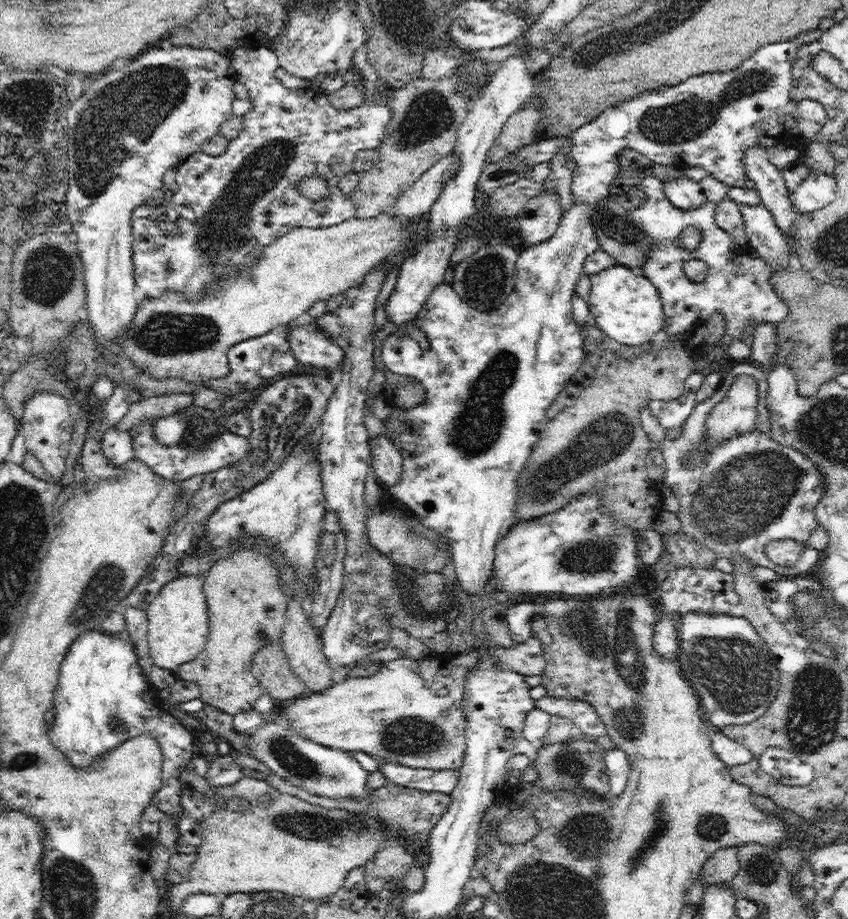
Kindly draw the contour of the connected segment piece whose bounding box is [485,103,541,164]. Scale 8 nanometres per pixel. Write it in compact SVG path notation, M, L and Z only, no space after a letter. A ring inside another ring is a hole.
M526 103L520 110L510 115L498 138L488 149L486 164L498 162L506 158L510 152L518 150L520 146L532 143L540 118L540 109L530 103Z

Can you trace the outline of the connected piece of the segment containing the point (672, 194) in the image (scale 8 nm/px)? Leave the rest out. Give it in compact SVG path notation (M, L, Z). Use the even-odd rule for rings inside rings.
M685 174L677 179L665 181L664 192L676 208L684 210L698 208L707 201L700 183L688 178Z

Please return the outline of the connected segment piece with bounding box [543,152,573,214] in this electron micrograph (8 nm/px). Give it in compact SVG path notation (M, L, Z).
M556 152L548 163L550 164L550 174L544 180L543 186L548 192L555 190L559 196L561 212L566 214L573 202L572 191L570 190L573 171L568 167L568 155L565 152Z

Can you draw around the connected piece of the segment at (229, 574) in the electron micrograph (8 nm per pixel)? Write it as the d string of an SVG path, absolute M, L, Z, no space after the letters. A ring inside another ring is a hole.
M239 546L238 550L234 549L228 558L220 558L204 576L203 591L206 595L209 616L206 646L192 662L180 664L175 673L177 678L194 681L200 687L200 698L206 704L219 708L232 716L242 710L252 710L254 702L263 694L259 680L251 672L252 656L260 648L264 648L268 642L274 640L280 642L282 628L286 624L287 600L289 599L280 584L280 569L277 565L279 559L273 552L266 548L256 552L252 547L241 549Z

